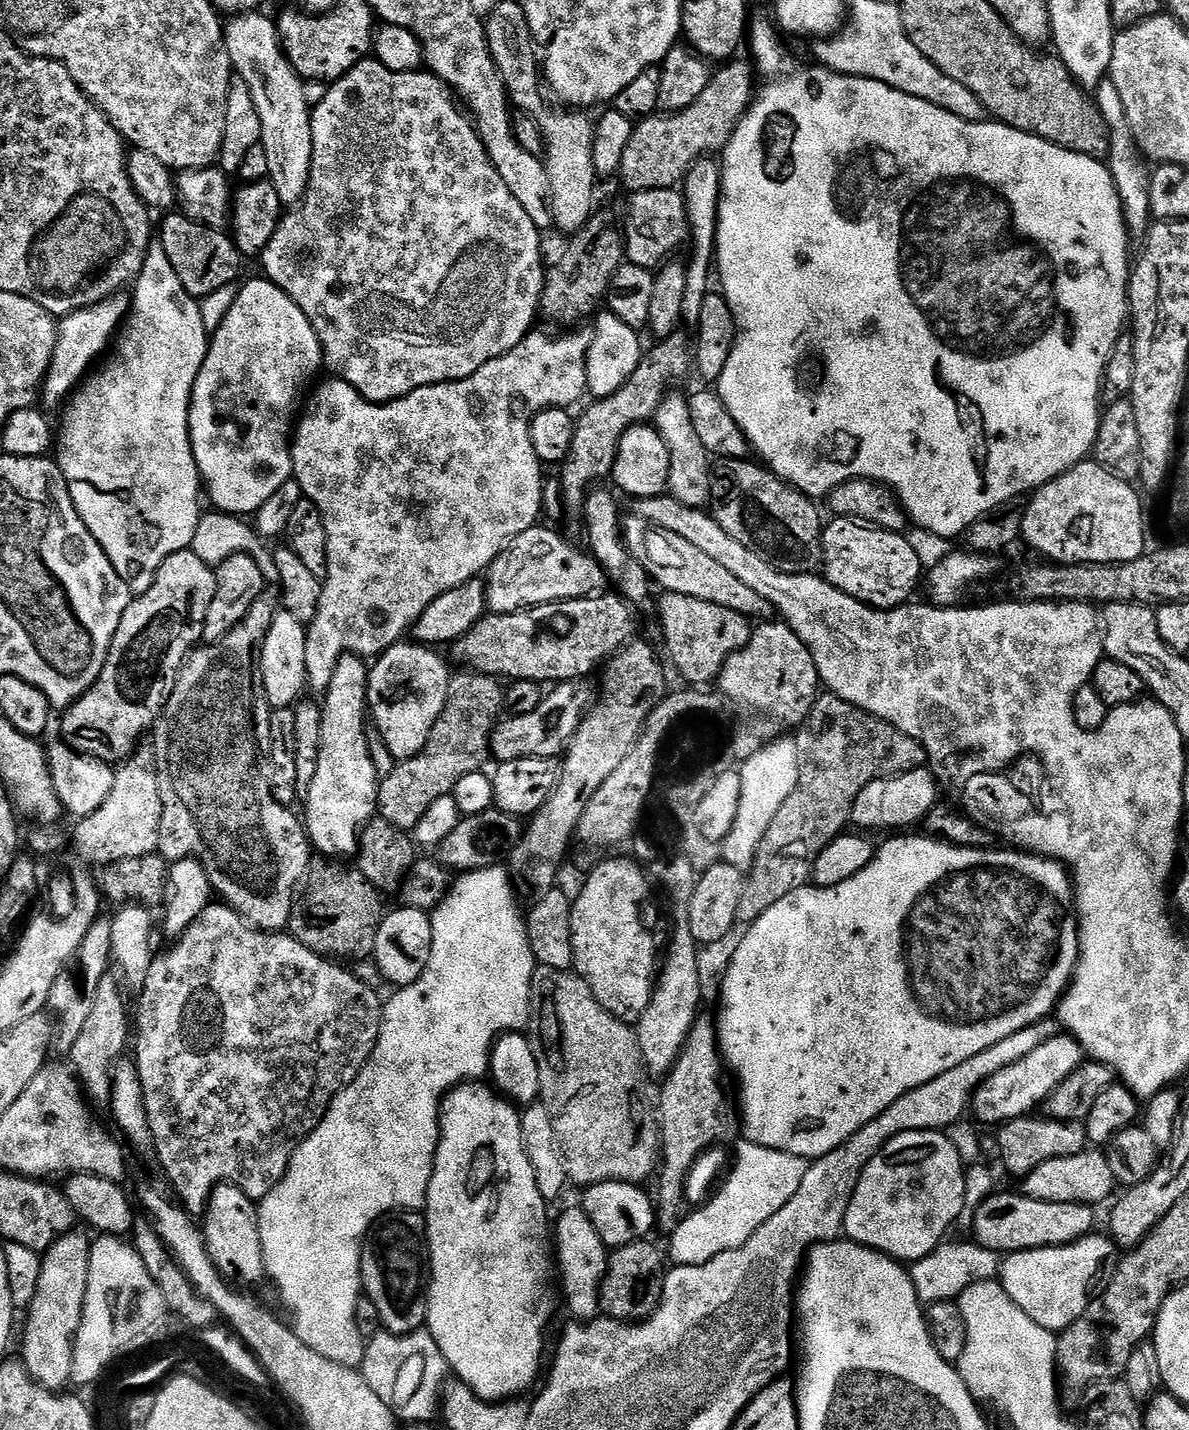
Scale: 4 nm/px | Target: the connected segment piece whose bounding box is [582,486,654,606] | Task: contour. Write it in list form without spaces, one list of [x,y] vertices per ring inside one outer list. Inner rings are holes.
[[[596,486],[589,491],[584,498],[582,513],[588,523],[587,551],[600,563],[600,569],[604,572],[607,583],[613,584],[615,591],[619,593],[629,605],[637,606],[654,591],[654,585],[647,570],[634,558],[634,554],[624,543],[624,530],[622,527],[622,511],[616,505],[616,500],[606,489]]]

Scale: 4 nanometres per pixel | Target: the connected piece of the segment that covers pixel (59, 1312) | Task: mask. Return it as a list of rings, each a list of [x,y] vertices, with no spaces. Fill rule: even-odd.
[[[69,1235],[43,1253],[36,1293],[26,1309],[28,1325],[24,1328],[22,1363],[29,1376],[48,1391],[59,1393],[72,1379],[72,1354],[76,1336],[84,1321],[84,1299],[90,1274],[90,1240]]]

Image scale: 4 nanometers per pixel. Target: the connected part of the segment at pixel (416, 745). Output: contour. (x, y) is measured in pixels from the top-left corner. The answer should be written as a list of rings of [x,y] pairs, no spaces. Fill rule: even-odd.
[[[401,642],[387,652],[381,652],[371,665],[366,708],[371,723],[372,720],[376,723],[389,754],[396,756],[397,761],[418,756],[427,749],[432,730],[444,713],[450,688],[447,683],[440,681],[440,676],[436,673],[444,668],[436,652],[439,651],[415,642]],[[424,672],[432,673],[427,676]]]

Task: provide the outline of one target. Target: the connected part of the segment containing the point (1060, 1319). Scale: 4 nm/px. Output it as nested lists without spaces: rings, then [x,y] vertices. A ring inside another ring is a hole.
[[[1086,1235],[1061,1248],[1035,1248],[1005,1255],[999,1268],[998,1283],[1014,1306],[1021,1308],[1047,1332],[1059,1334],[1087,1310],[1094,1293],[1106,1278],[1111,1277],[1118,1263],[1117,1245],[1107,1235],[1096,1235]]]

